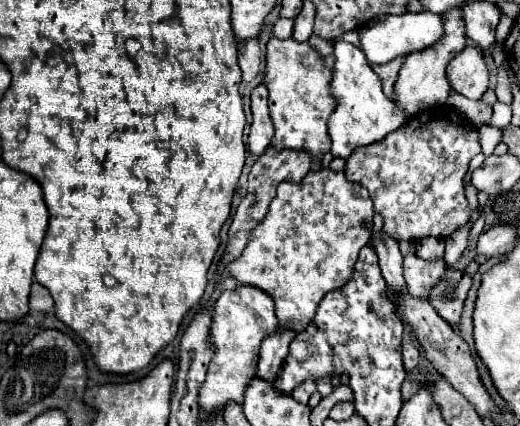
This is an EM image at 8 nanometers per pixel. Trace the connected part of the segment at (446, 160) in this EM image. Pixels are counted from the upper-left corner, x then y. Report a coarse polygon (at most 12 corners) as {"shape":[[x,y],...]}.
{"shape":[[455,108],[361,146],[383,234],[449,238],[469,222],[463,178],[481,152]]}

